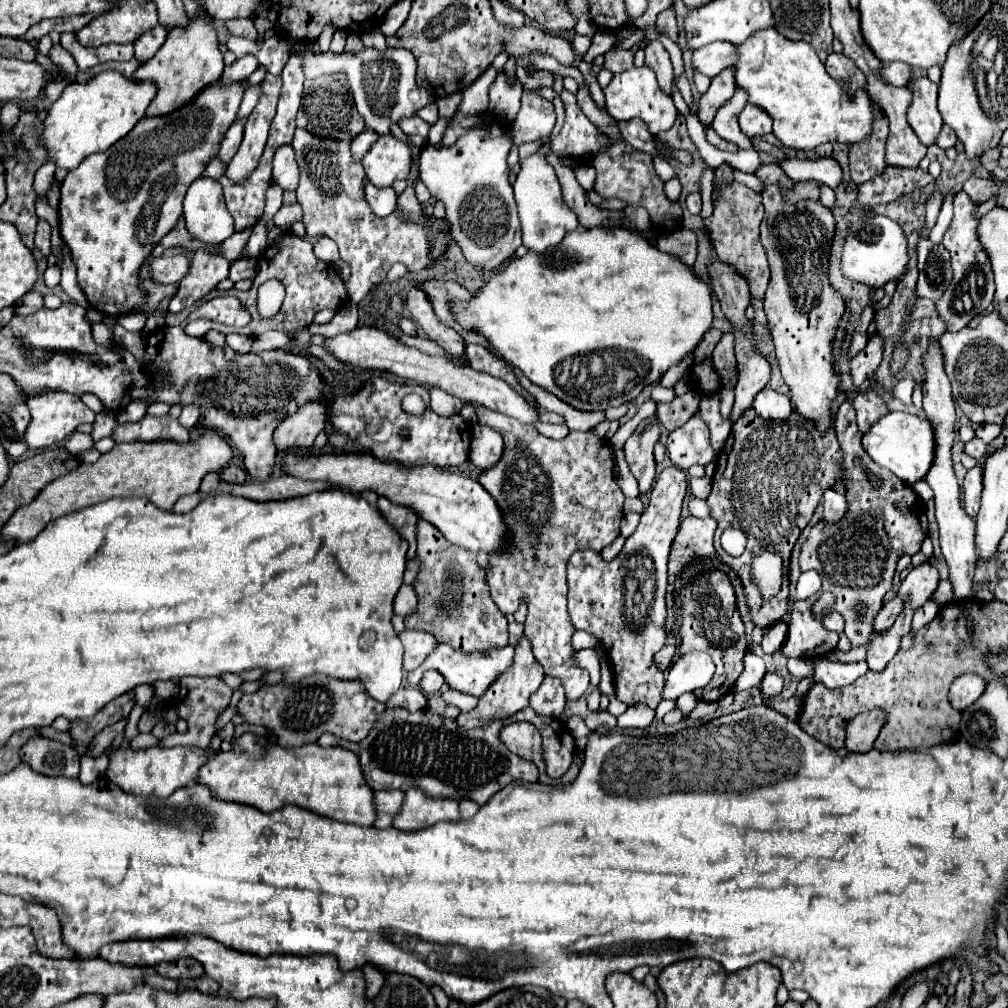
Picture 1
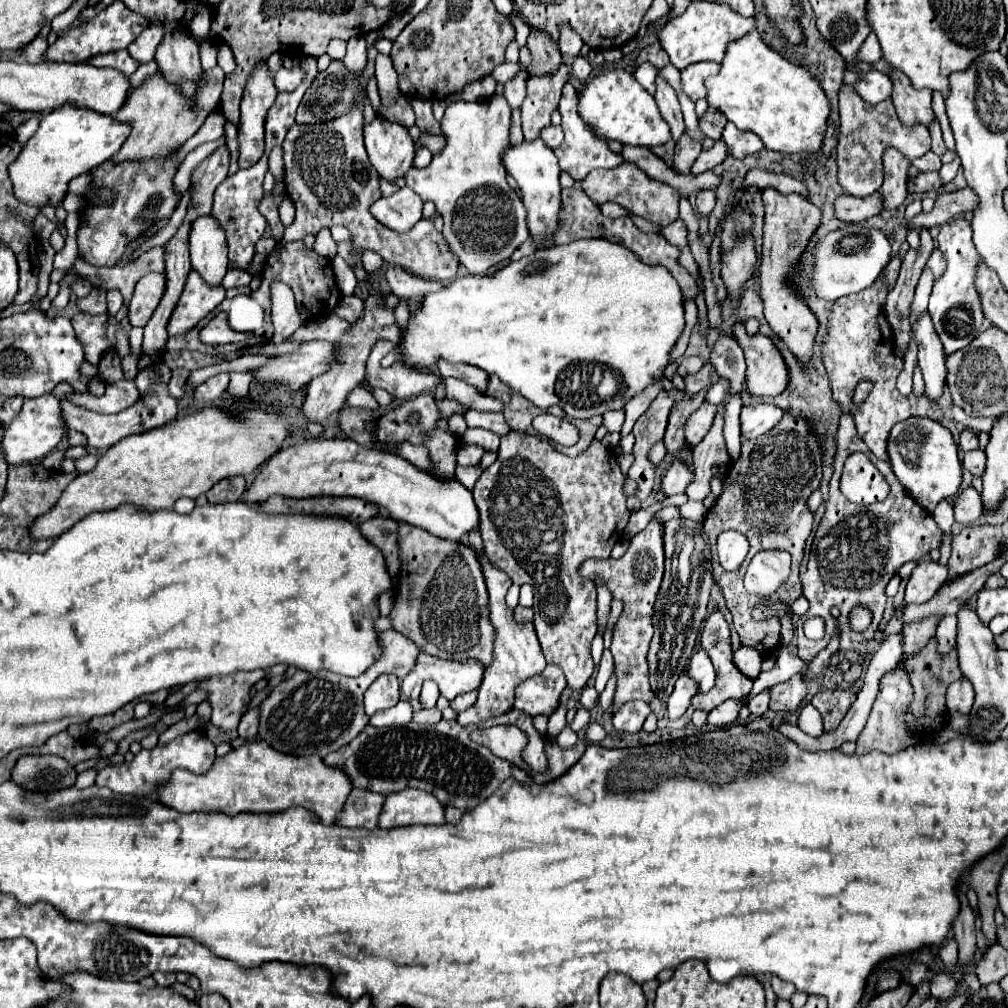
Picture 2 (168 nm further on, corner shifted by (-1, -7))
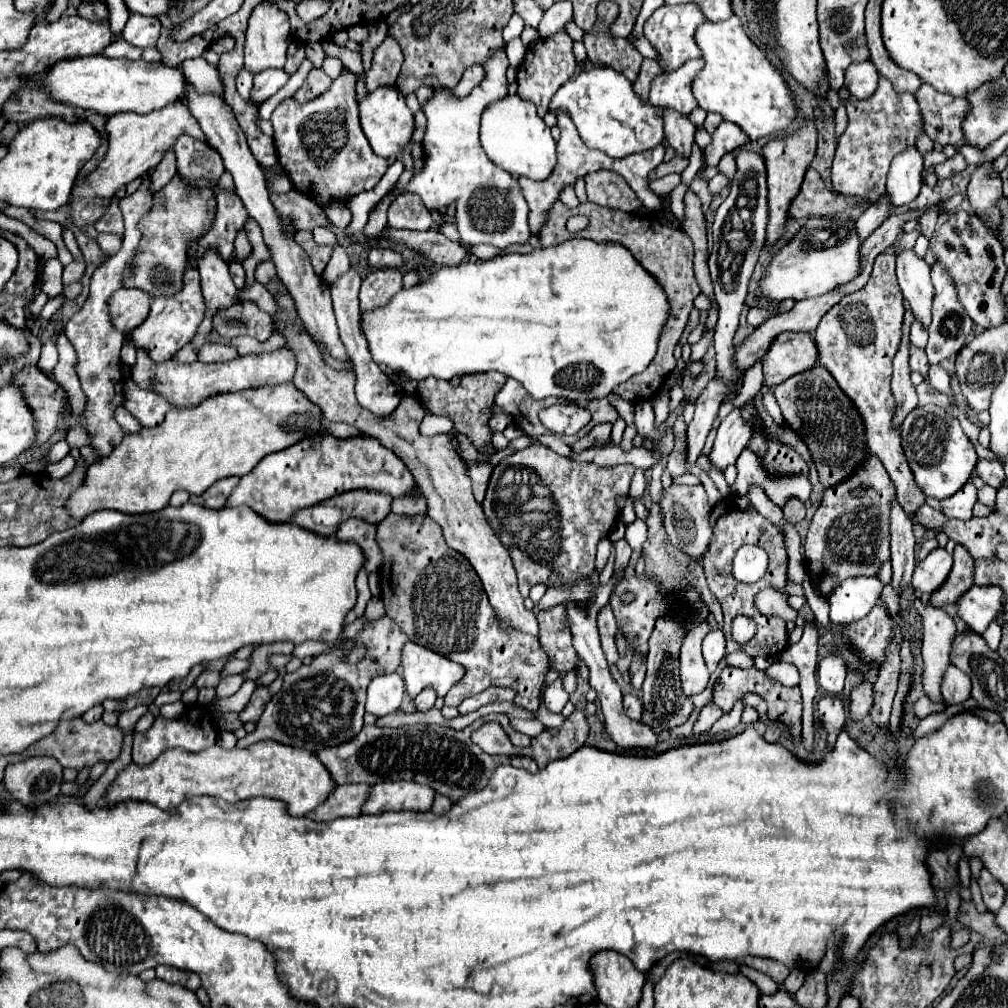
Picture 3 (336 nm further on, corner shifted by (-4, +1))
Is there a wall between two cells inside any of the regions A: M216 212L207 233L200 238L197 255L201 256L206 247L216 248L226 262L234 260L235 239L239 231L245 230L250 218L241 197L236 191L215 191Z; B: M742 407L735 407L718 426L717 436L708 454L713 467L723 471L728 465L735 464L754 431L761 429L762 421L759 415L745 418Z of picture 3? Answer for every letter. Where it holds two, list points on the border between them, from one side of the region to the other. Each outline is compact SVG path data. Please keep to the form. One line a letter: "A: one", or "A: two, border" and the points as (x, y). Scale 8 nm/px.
A: one
B: one

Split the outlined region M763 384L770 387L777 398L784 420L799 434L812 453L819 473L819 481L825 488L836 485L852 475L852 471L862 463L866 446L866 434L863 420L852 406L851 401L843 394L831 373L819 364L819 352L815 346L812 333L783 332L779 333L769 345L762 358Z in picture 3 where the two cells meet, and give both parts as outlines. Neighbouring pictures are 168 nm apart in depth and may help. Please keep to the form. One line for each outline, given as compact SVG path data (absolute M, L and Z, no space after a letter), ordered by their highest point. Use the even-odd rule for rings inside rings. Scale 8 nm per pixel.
M779 333L762 358L763 384L775 388L790 377L819 363L819 352L812 333Z
M817 363L771 390L777 398L784 420L811 451L821 484L829 488L849 478L864 459L866 434L859 413L843 394L831 373Z

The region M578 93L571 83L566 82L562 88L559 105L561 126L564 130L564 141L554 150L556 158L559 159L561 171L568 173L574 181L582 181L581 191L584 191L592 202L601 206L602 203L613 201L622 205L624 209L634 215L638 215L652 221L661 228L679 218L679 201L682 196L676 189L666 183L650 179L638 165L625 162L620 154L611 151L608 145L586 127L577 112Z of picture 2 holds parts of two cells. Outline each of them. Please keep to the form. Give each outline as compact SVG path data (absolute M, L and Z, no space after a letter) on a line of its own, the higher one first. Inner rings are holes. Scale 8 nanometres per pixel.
M566 82L562 88L559 105L561 126L564 130L564 141L557 149L554 150L556 158L559 159L561 171L568 173L574 181L583 181L590 171L598 168L614 169L619 167L625 160L620 154L611 151L608 145L599 138L595 138L595 134L586 127L584 121L581 121L577 112L578 93L571 83Z
M624 162L614 169L598 168L590 171L582 181L581 191L592 198L592 202L598 206L607 201L613 201L622 205L624 209L630 211L629 213L652 221L661 228L667 227L679 218L679 201L682 196L678 194L678 191L666 183L650 179L634 163Z

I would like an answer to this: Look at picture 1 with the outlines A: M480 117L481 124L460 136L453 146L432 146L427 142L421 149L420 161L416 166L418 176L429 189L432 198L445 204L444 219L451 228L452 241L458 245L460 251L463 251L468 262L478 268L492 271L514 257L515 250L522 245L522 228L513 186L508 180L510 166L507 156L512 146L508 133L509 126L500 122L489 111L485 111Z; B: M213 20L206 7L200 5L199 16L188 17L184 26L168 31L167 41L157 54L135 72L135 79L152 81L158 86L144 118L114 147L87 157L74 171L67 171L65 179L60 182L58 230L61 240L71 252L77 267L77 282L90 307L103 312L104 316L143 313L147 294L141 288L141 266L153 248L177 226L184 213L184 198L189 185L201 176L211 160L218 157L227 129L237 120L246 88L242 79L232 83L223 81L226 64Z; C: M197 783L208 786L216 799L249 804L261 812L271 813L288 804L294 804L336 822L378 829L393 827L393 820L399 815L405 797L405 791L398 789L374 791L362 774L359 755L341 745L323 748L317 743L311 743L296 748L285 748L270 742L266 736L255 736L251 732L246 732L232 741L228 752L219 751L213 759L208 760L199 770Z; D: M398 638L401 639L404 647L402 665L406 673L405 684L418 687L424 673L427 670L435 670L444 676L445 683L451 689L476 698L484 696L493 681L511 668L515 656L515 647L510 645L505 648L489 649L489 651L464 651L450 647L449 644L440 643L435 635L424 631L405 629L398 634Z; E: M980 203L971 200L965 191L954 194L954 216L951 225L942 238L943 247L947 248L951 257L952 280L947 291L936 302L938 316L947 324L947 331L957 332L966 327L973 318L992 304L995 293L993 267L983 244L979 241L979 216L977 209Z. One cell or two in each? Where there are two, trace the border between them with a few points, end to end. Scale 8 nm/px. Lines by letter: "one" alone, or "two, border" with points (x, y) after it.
A: one
B: two, border (222, 79), (220, 78), (206, 85), (188, 101), (170, 112), (161, 115), (146, 115)
C: two, border (375, 791), (373, 796), (375, 805), (374, 826)
D: two, border (440, 643), (417, 667), (406, 673)
E: one

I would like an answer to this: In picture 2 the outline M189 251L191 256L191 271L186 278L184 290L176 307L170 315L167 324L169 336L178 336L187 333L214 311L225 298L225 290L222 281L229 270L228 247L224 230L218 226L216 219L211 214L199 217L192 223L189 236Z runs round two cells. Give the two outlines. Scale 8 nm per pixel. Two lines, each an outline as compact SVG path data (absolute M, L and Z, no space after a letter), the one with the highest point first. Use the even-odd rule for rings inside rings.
M211 214L192 223L189 236L191 270L197 271L207 285L222 284L229 270L228 247L224 230Z
M190 271L184 290L167 324L169 336L187 333L214 311L225 298L224 286L207 285L197 271Z

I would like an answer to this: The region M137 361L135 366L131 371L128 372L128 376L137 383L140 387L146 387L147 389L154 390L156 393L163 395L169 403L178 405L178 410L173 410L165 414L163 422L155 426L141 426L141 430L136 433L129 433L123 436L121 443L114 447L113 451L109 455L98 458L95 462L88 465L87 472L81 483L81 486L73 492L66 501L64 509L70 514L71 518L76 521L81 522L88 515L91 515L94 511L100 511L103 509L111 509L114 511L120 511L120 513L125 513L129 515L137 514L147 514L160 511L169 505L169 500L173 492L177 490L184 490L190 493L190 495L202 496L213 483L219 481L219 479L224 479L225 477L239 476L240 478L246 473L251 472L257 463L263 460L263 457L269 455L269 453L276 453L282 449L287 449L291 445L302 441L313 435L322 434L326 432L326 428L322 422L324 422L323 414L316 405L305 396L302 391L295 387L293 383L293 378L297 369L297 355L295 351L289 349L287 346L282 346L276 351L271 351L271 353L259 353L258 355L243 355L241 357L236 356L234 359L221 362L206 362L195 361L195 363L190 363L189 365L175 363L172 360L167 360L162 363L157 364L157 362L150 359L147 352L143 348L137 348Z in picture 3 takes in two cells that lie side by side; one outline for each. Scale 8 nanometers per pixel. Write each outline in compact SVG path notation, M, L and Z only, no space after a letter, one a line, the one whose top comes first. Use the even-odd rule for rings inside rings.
M282 346L271 353L236 356L221 362L195 361L189 365L167 360L157 364L150 359L143 348L137 348L137 361L128 376L140 387L154 390L163 395L169 403L178 405L179 409L196 407L199 402L218 393L232 393L258 387L292 383L297 369L297 355L287 346Z
M293 382L212 395L196 407L167 412L163 422L158 425L141 426L141 430L136 433L124 435L121 443L109 455L88 465L81 486L66 501L64 509L78 522L94 511L103 509L129 515L160 511L170 504L171 495L177 490L202 496L219 479L231 476L241 478L251 472L269 453L276 453L302 439L325 433L322 422L324 418L320 409Z

